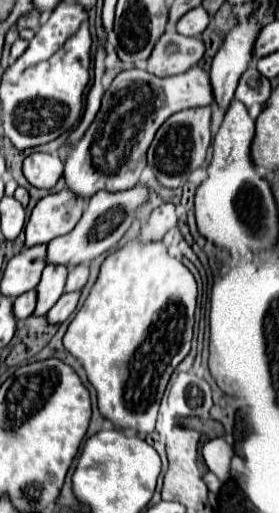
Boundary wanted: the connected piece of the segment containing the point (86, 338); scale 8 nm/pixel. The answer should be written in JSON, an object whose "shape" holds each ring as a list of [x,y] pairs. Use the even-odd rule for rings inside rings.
{"shape":[[[132,240],[104,260],[90,296],[64,334],[64,348],[82,362],[88,382],[96,388],[100,414],[116,428],[132,428],[138,434],[154,432],[158,406],[170,374],[190,352],[196,294],[192,272],[180,260],[172,258],[162,242],[140,244]]]}

